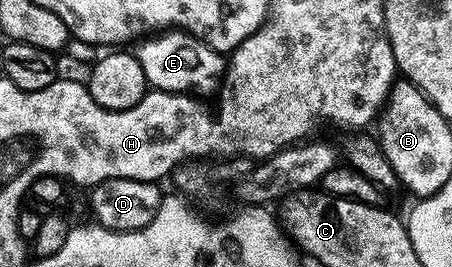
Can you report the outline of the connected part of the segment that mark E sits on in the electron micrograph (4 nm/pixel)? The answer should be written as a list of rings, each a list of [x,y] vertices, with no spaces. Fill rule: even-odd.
[[[168,30],[163,34],[149,35],[140,42],[141,44],[134,48],[134,55],[153,89],[196,94],[199,93],[199,88],[207,86],[208,80],[214,79],[215,76],[216,79],[223,77],[226,67],[225,57],[189,32]]]

